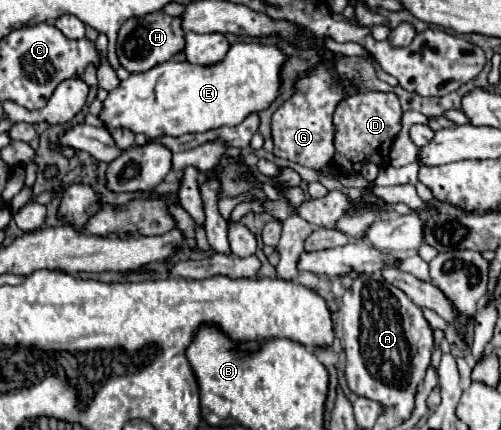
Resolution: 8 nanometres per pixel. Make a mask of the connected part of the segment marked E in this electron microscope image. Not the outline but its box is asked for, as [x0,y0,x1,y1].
[100,43,284,139]

